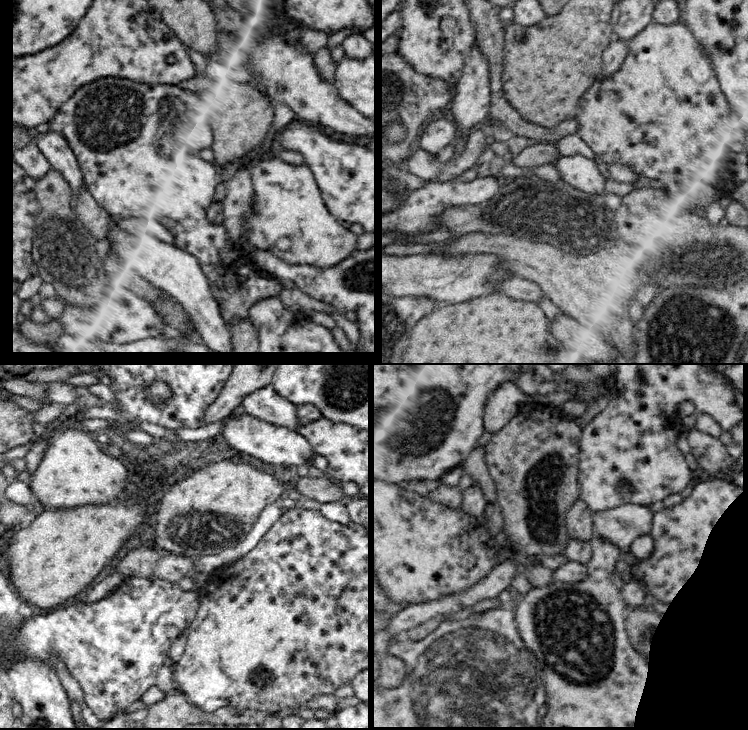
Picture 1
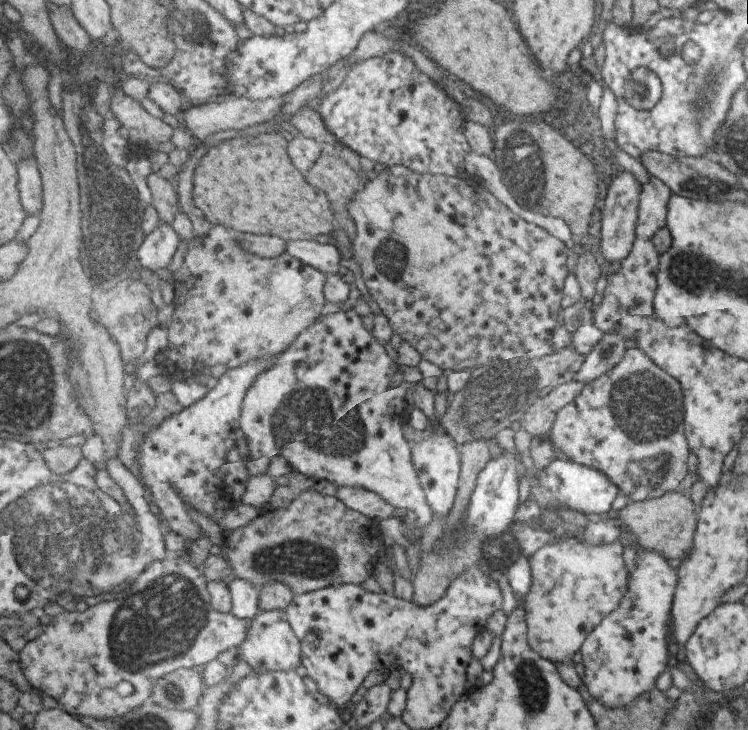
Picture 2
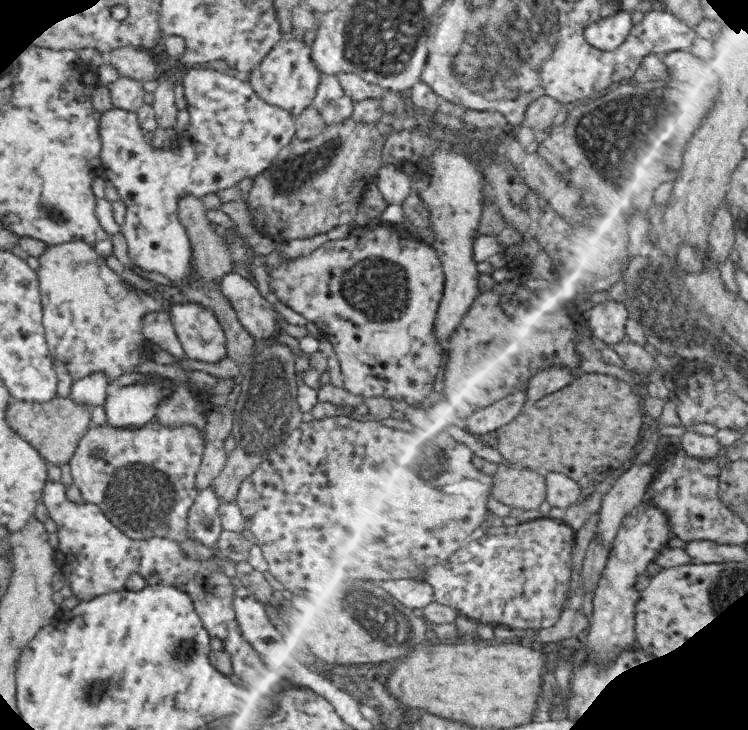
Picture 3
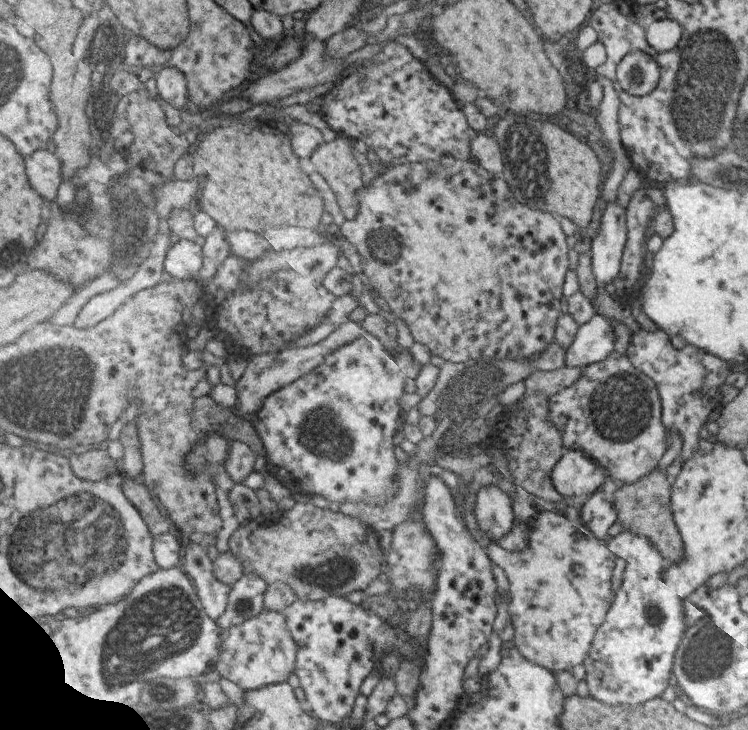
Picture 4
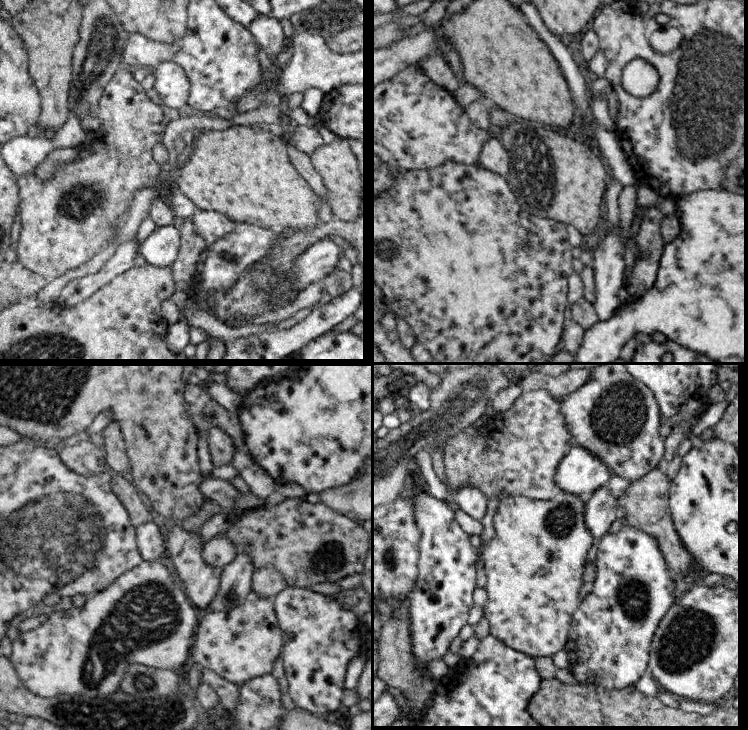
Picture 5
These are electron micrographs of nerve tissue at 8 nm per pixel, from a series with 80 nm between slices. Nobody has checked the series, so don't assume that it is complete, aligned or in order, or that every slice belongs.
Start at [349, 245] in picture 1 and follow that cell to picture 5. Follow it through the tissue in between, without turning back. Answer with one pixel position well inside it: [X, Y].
[534, 567]

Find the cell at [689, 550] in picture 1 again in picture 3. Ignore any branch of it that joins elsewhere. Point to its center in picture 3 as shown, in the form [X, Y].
[231, 18]

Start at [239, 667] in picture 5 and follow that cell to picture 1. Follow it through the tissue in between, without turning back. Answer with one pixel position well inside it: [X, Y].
[622, 524]

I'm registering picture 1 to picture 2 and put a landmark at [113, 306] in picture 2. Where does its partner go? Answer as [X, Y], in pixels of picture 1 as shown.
[633, 232]

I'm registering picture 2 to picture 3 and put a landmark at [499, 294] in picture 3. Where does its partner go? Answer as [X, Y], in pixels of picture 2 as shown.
[214, 347]

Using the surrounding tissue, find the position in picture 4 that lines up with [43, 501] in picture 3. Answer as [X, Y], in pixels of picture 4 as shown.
[700, 463]

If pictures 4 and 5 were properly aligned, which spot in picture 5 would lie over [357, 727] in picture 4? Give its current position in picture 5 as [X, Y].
[344, 719]

